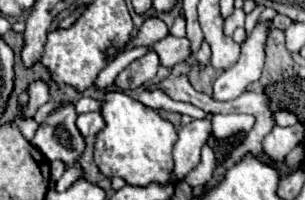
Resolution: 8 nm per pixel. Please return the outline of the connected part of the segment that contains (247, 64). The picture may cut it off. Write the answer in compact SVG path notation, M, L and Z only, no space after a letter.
M256 24L254 32L242 42L242 54L240 60L220 74L220 78L214 82L212 98L218 102L234 100L238 98L252 82L260 80L262 66L264 66L264 44L268 36L270 24Z

